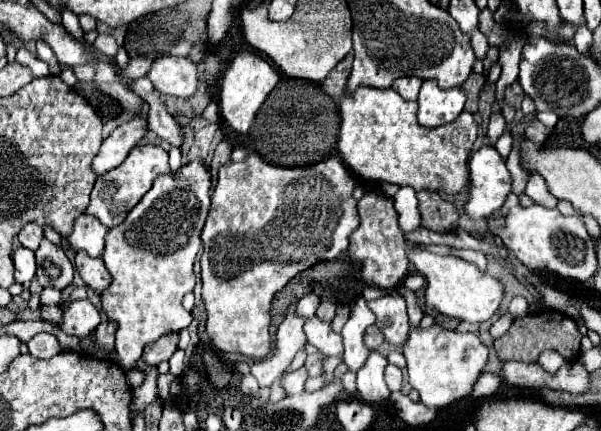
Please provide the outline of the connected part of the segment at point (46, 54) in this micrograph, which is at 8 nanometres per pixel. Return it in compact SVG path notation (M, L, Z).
M37 41L37 59L45 61L51 69L51 75L59 75L59 67L57 67L57 57L53 55L53 51L49 49L49 45L45 45L43 41Z

